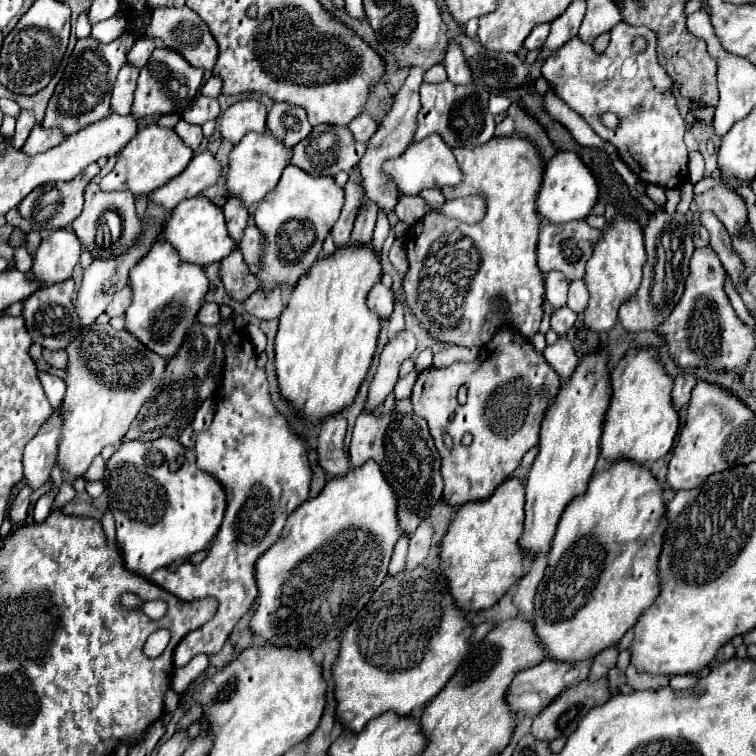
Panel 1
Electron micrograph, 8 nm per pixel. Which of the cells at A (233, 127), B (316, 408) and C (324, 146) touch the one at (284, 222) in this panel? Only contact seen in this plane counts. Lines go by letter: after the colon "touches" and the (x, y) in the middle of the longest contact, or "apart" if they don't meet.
A: apart
B: touches (304, 275)
C: touches (309, 172)

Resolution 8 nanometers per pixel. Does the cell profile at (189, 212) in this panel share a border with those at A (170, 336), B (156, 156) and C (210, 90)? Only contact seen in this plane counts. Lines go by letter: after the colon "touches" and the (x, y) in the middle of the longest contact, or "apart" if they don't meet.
A: touches (178, 254)
B: apart
C: apart

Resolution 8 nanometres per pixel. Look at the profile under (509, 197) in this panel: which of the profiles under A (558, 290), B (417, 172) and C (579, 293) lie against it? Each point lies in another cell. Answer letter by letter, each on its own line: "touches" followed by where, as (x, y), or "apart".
A: touches (544, 288)
B: touches (458, 168)
C: apart

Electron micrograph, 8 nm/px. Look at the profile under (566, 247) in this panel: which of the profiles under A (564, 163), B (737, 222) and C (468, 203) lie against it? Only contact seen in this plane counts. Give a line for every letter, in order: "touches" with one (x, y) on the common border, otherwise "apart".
A: touches (564, 222)
B: apart
C: apart

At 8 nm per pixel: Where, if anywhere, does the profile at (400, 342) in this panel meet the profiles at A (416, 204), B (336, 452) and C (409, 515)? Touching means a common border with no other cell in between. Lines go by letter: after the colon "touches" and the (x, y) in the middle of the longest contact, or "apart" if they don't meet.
A: apart
B: apart
C: touches (370, 411)

